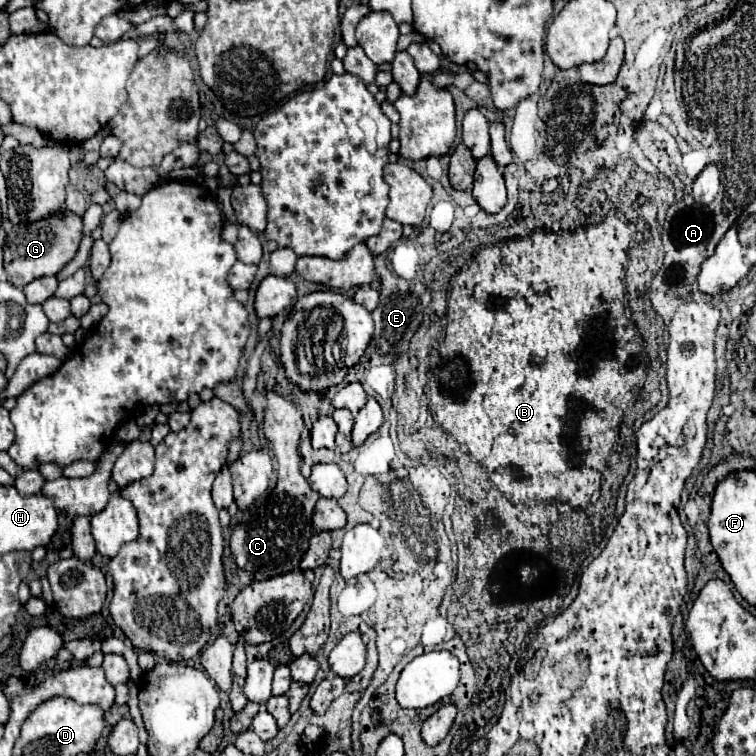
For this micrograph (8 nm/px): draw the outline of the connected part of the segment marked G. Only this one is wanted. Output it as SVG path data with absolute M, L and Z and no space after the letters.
M70 211L30 225L14 225L4 243L4 271L10 283L16 287L24 287L32 279L56 275L76 255L80 239L82 239L82 219Z

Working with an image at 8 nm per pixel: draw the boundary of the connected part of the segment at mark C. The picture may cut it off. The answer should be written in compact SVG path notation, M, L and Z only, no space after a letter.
M266 391L266 411L264 411L264 437L272 445L272 451L278 461L278 483L270 495L266 495L250 513L248 521L238 525L232 531L230 549L240 569L252 571L254 579L264 579L268 575L278 575L284 571L292 571L292 567L300 565L304 551L308 549L308 539L312 537L312 511L316 499L320 497L310 489L308 481L300 473L300 455L298 455L298 439L304 429L302 413L296 405L274 391Z

